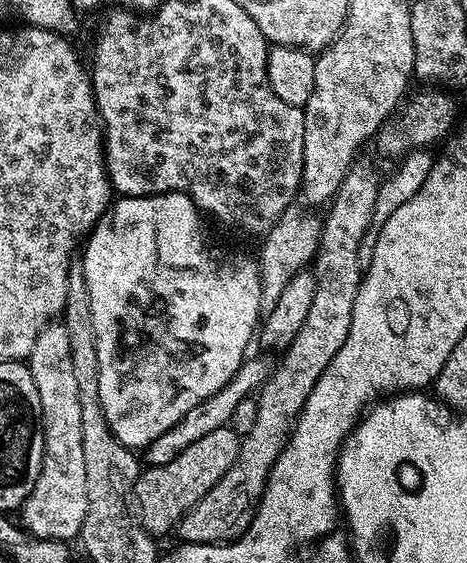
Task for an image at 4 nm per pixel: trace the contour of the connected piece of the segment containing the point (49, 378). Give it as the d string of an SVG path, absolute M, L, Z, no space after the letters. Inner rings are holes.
M61 321L51 322L36 336L28 365L32 380L36 380L36 392L40 392L44 452L40 476L32 492L26 497L26 503L20 508L20 522L28 533L35 534L37 538L51 538L61 542L74 540L82 533L88 508L88 488L84 480L84 436L80 433L80 391L76 389L76 376L72 372L72 348L68 348L68 332L62 327Z

